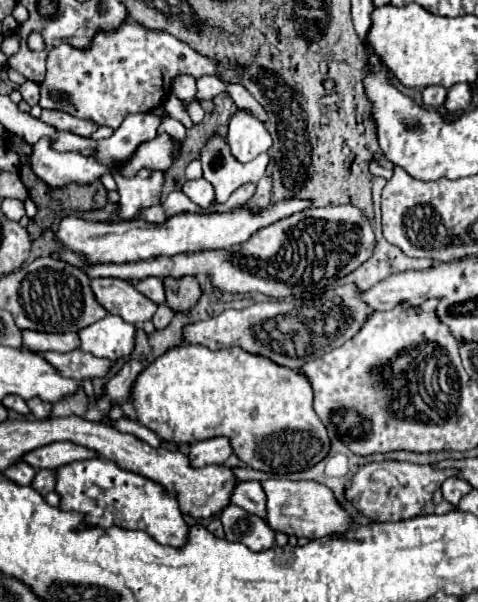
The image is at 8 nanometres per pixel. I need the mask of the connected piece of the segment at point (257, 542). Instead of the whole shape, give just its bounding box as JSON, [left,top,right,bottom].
[220,505,274,551]

